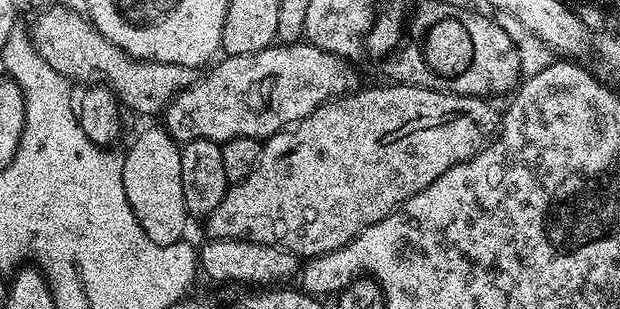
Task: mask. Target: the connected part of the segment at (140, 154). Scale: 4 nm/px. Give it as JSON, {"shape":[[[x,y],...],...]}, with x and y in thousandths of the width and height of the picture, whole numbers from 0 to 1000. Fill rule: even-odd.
{"shape":[[[263,408],[239,411],[213,463],[206,492],[198,492],[200,544],[197,586],[203,599],[203,638],[223,728],[255,793],[289,786],[298,770],[297,744],[306,725],[306,699],[294,638],[292,466],[285,463]]]}

